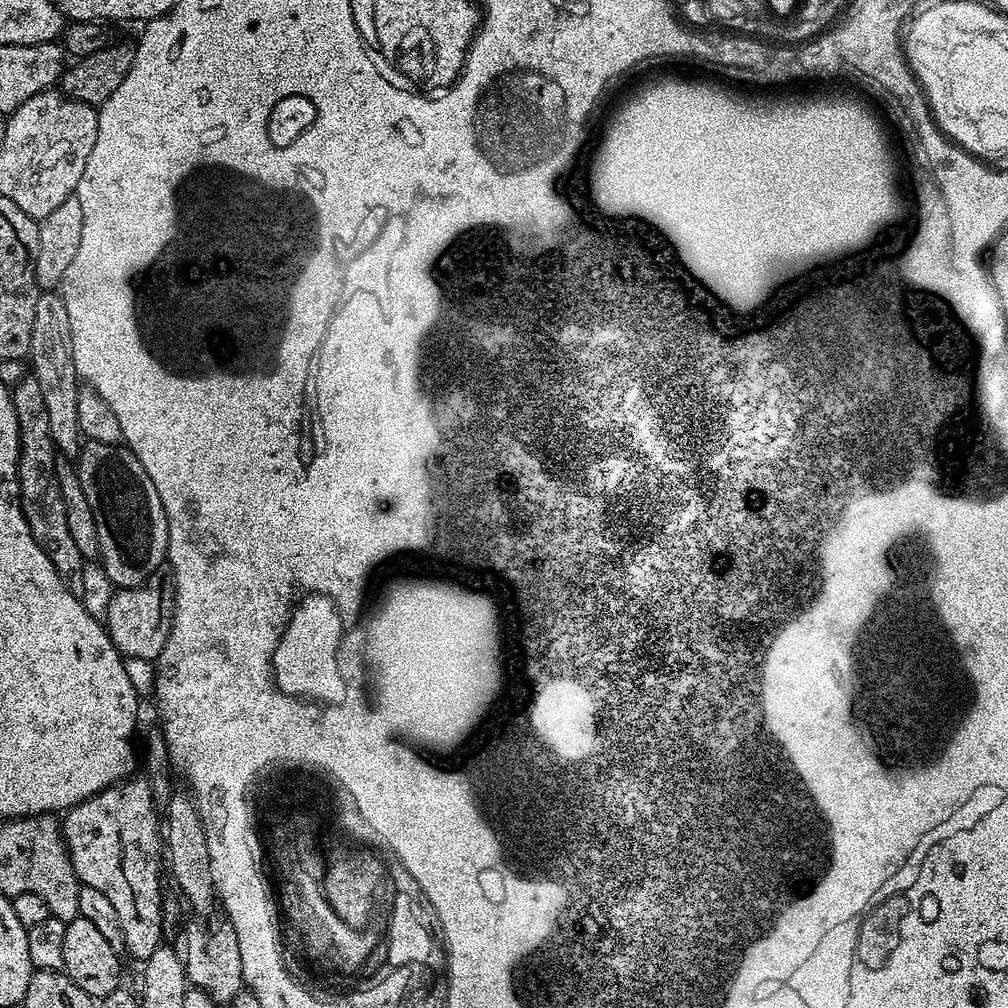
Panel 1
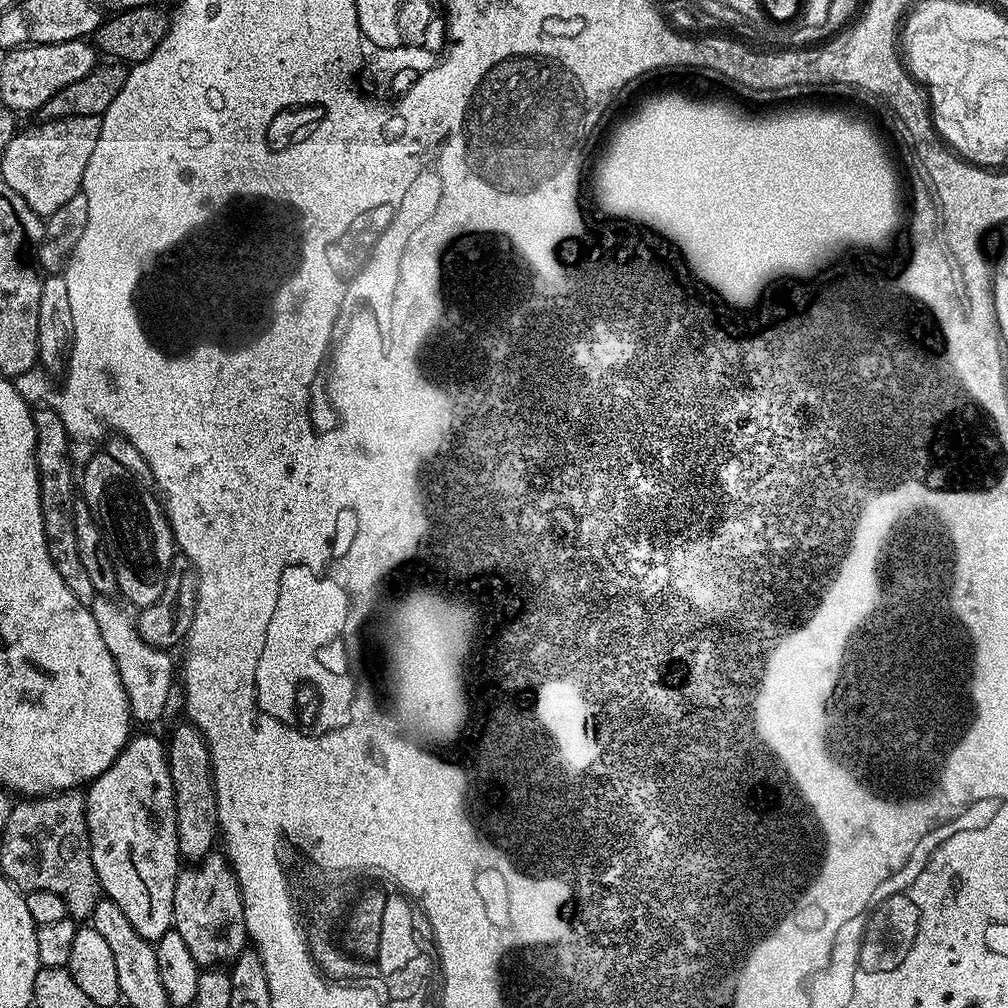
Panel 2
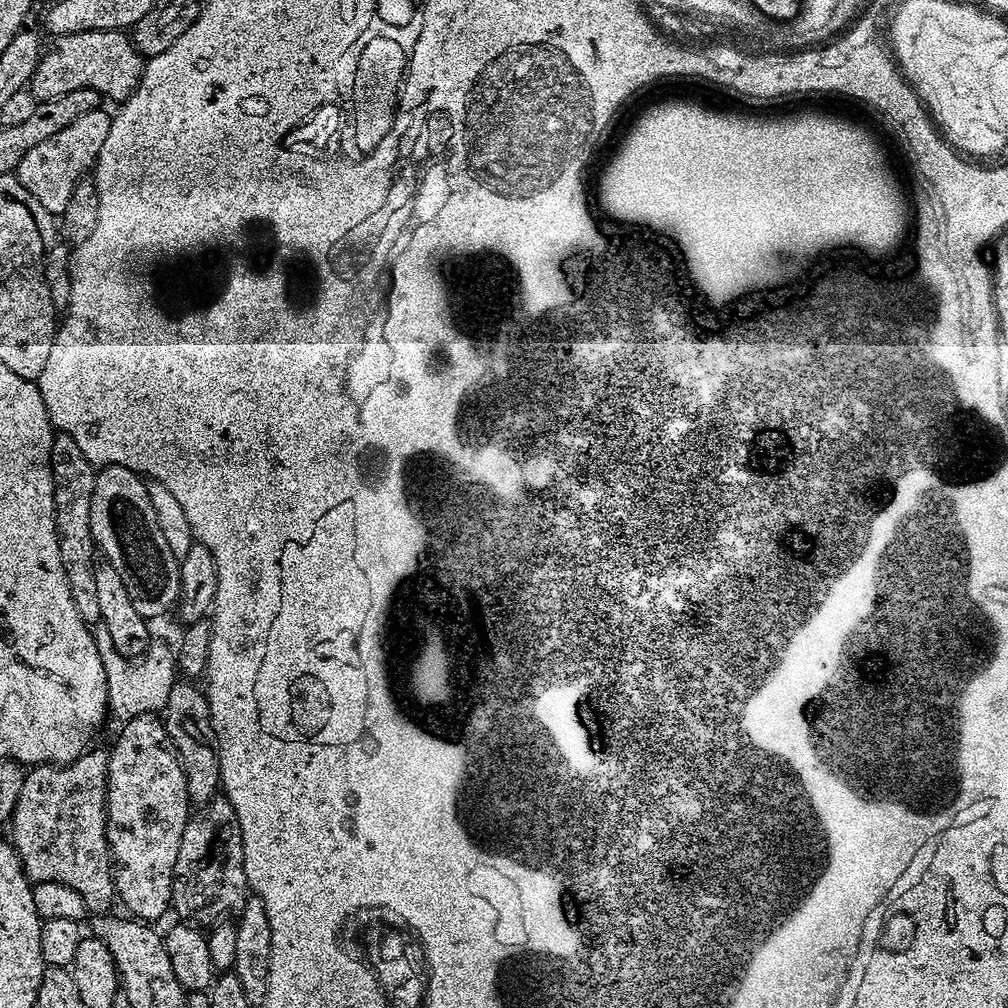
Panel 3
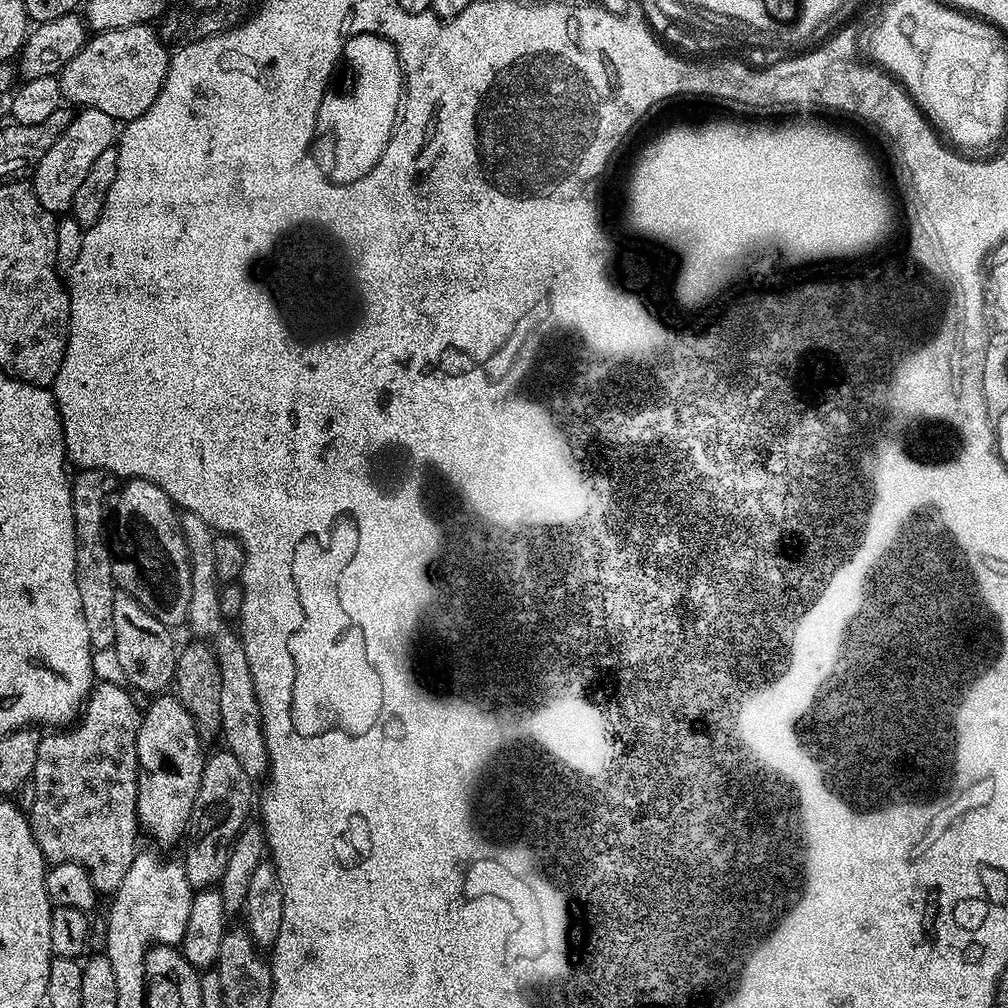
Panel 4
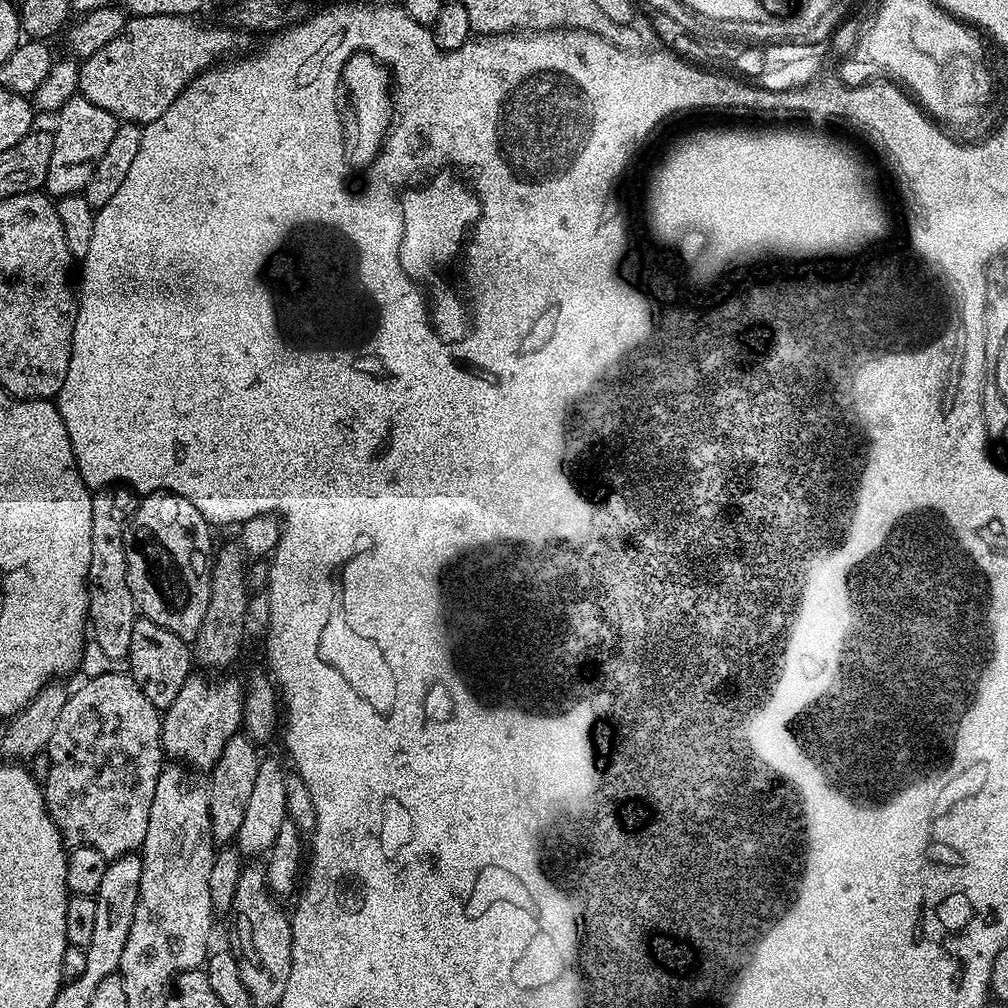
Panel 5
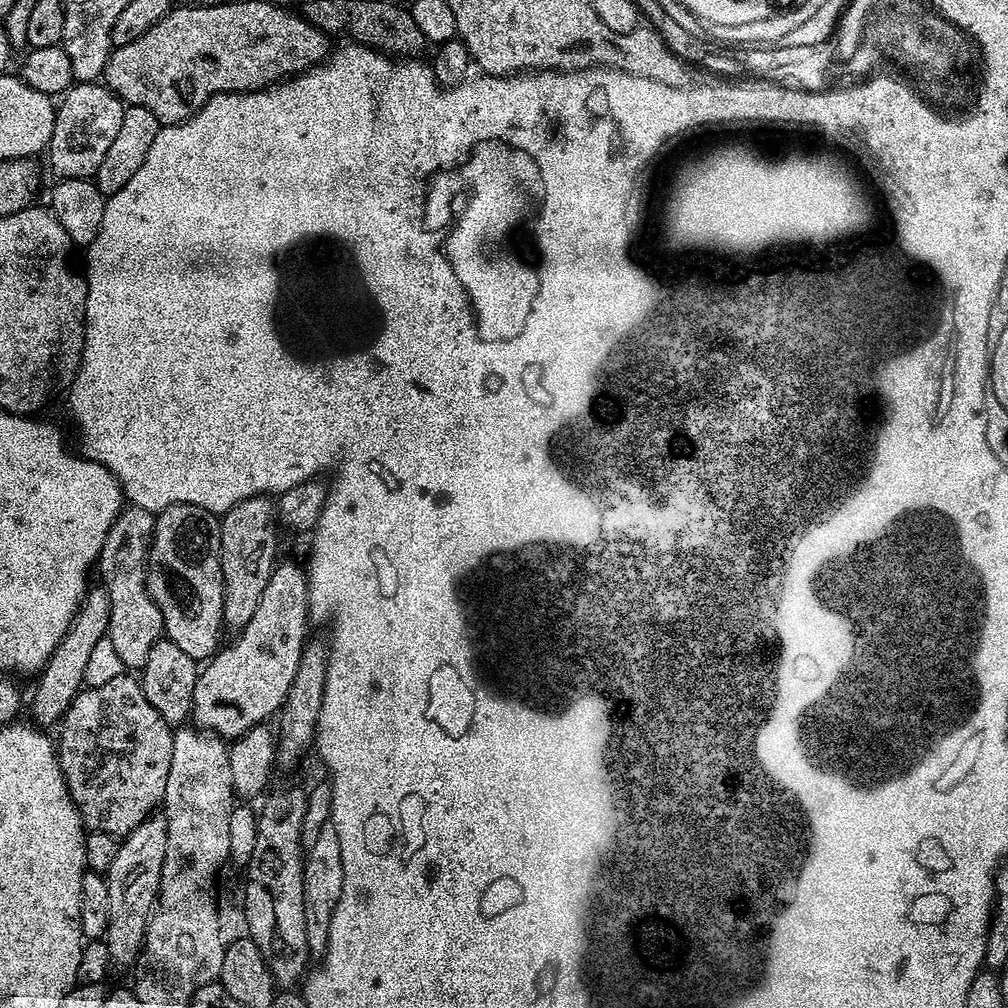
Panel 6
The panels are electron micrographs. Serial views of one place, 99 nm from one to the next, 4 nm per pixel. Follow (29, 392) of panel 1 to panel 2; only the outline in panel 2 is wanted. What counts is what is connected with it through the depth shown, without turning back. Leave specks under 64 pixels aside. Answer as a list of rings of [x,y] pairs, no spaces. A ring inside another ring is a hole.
[[[37,407],[32,417],[36,427],[36,461],[40,471],[40,497],[50,558],[58,574],[62,574],[62,582],[70,586],[74,598],[78,598],[78,602],[91,605],[98,595],[85,567],[82,566],[74,540],[74,506],[78,499],[78,476],[77,473],[72,473],[72,452],[68,449],[70,437],[66,426],[62,426],[62,418],[58,418],[52,407]]]

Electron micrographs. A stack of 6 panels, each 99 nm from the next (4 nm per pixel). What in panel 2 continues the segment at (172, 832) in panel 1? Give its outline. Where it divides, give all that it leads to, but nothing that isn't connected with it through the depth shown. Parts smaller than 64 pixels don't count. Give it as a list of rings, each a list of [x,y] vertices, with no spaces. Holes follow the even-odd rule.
[[[180,722],[175,725],[172,732],[172,741],[166,744],[168,765],[170,766],[170,778],[174,782],[174,798],[176,799],[176,817],[178,818],[178,842],[180,854],[185,861],[195,862],[213,851],[218,840],[218,806],[216,805],[216,787],[212,777],[212,755],[208,752],[208,743],[204,736],[190,722]]]

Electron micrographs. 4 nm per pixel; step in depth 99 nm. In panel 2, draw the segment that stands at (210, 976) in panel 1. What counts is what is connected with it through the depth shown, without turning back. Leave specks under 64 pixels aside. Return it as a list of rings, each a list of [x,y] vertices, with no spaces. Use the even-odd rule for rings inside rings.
[[[213,850],[202,859],[181,867],[174,886],[172,923],[201,969],[231,965],[249,947],[240,883],[223,851]]]

